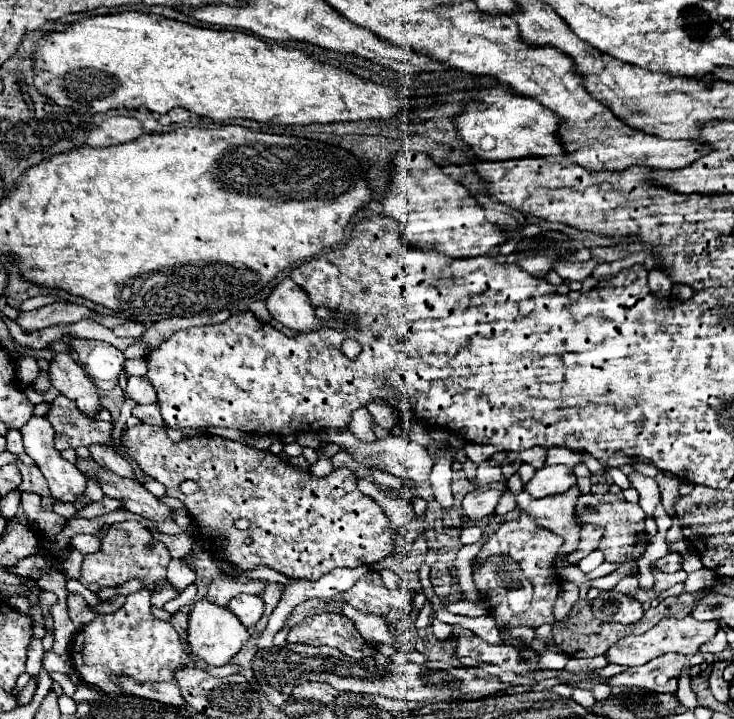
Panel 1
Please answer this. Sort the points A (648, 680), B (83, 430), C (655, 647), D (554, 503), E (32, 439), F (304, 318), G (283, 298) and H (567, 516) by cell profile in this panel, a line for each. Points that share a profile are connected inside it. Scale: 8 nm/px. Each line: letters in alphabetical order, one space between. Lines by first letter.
A
B
C
D H
E
F G

